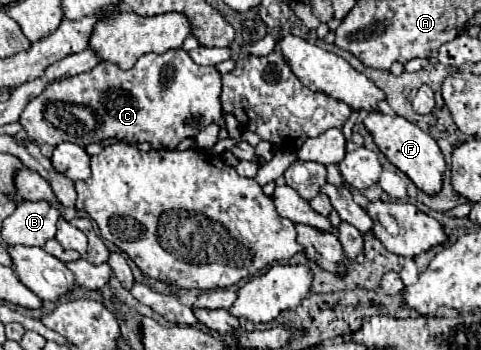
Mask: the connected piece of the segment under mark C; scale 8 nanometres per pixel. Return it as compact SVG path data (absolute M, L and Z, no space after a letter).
M184 49L162 55L148 53L128 71L102 61L88 73L50 83L42 95L26 105L20 125L38 145L56 147L62 141L90 145L100 143L100 139L120 137L174 149L182 139L196 137L206 125L222 119L220 89L220 73L214 67L196 65Z

